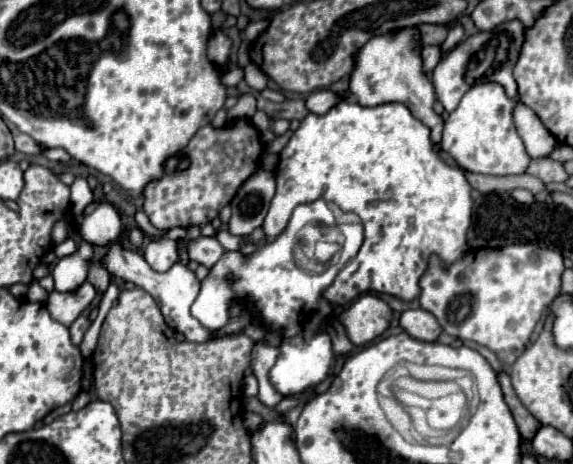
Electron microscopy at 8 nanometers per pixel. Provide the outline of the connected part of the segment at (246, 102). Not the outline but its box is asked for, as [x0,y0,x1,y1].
[228,93,256,121]

